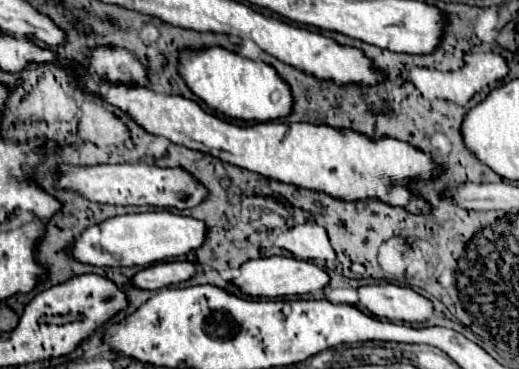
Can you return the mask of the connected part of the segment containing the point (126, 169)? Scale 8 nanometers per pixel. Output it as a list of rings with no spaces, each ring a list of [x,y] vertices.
[[[147,162],[137,164],[101,164],[91,168],[73,168],[73,166],[61,166],[59,168],[59,186],[61,188],[73,188],[81,192],[85,198],[93,202],[103,204],[115,204],[115,206],[157,206],[157,208],[177,208],[187,210],[199,206],[209,190],[187,170],[183,168],[161,168]]]

